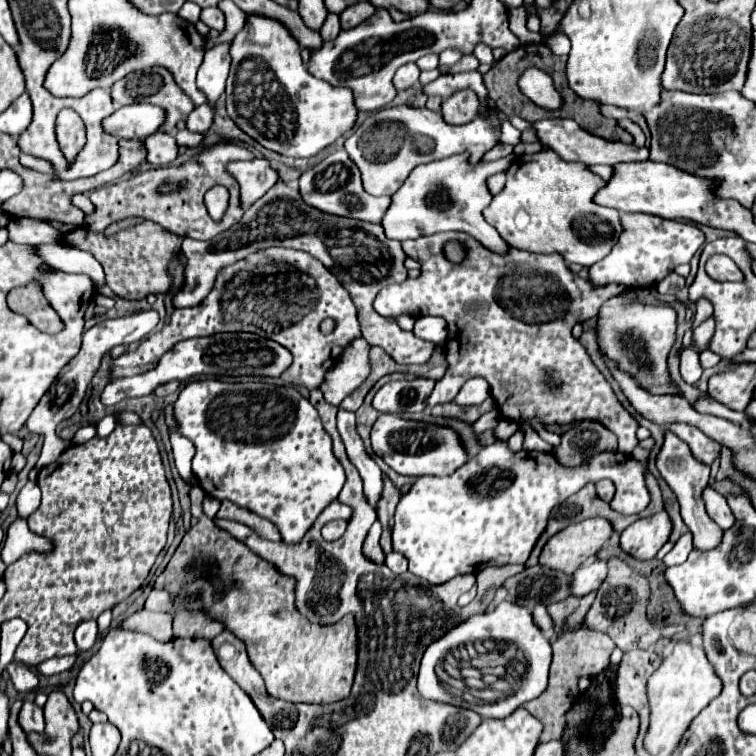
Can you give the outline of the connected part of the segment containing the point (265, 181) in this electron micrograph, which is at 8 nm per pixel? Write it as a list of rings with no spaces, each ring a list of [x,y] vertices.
[[[256,157],[252,161],[234,161],[228,165],[228,171],[240,183],[240,207],[250,207],[256,199],[260,199],[276,181],[276,171],[270,169],[264,157]]]

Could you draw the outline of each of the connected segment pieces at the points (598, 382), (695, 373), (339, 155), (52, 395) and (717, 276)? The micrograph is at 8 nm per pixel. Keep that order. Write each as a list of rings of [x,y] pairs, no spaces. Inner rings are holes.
[[[436,233],[414,241],[404,241],[402,249],[408,257],[422,265],[422,273],[418,279],[406,279],[404,283],[384,287],[374,300],[374,309],[380,315],[392,319],[402,313],[408,313],[412,317],[416,317],[416,313],[430,313],[442,317],[448,323],[448,337],[444,343],[448,369],[444,377],[436,381],[428,397],[428,409],[440,403],[448,403],[448,399],[452,401],[464,381],[468,381],[470,377],[484,377],[490,383],[490,393],[500,415],[510,421],[516,421],[520,431],[524,433],[526,451],[546,451],[548,447],[546,441],[540,439],[538,431],[530,425],[532,419],[538,419],[542,425],[560,427],[574,421],[596,421],[618,437],[620,453],[632,453],[632,449],[638,445],[636,419],[620,405],[604,375],[590,361],[586,349],[572,337],[574,323],[596,315],[602,303],[626,289],[624,285],[594,287],[588,281],[574,277],[558,253],[540,255],[512,249],[508,257],[496,257],[466,233]],[[448,241],[460,241],[464,245],[466,257],[462,259],[462,263],[452,263],[446,257],[444,245]]]
[[[688,331],[684,335],[684,351],[682,351],[682,357],[680,357],[680,375],[682,375],[682,379],[686,383],[692,385],[692,383],[696,383],[700,379],[702,367],[700,367],[700,361],[698,361],[698,353],[688,349],[690,347],[690,337],[692,337],[692,333]]]
[[[336,151],[326,159],[322,159],[318,165],[314,165],[312,169],[304,171],[298,179],[298,185],[302,201],[306,205],[338,217],[352,217],[360,221],[380,223],[390,205],[390,197],[372,197],[364,191],[360,181],[360,171],[356,171],[356,165],[350,161],[346,151]]]
[[[144,311],[144,313],[138,313],[138,315],[132,315],[132,317],[122,317],[122,319],[108,319],[108,321],[102,321],[98,325],[94,325],[92,329],[88,329],[82,337],[82,347],[78,351],[76,357],[72,357],[64,369],[60,371],[60,375],[56,377],[56,381],[52,383],[52,387],[48,389],[48,393],[44,393],[44,397],[40,399],[40,403],[36,405],[36,409],[32,411],[26,427],[30,433],[38,433],[42,435],[44,439],[48,439],[50,433],[56,431],[56,425],[62,423],[64,419],[72,417],[82,399],[84,399],[84,393],[86,393],[86,387],[92,379],[92,375],[98,371],[98,365],[100,365],[100,357],[104,353],[108,353],[112,347],[116,345],[130,345],[130,343],[136,343],[140,339],[144,339],[154,327],[158,325],[158,313],[156,311]]]
[[[712,255],[708,261],[706,261],[706,273],[712,277],[712,279],[720,282],[732,281],[740,282],[744,281],[744,275],[742,271],[736,267],[736,263],[726,257],[726,255]]]

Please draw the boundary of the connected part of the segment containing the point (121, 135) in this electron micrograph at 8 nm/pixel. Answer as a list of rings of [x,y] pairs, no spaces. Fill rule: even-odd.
[[[136,103],[120,107],[102,121],[106,133],[118,139],[144,139],[158,131],[164,121],[164,111],[156,105]]]

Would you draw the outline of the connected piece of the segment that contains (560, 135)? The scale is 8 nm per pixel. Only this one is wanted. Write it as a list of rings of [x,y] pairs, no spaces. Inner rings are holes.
[[[516,115],[508,117],[508,121],[518,129],[518,131],[526,131],[526,129],[534,129],[538,141],[544,147],[550,147],[552,151],[556,151],[562,159],[566,161],[580,161],[586,165],[594,165],[594,163],[604,163],[604,165],[614,165],[620,161],[646,161],[648,159],[648,149],[646,147],[636,147],[634,143],[624,145],[620,141],[602,141],[596,135],[586,133],[584,129],[580,129],[576,125],[576,121],[572,119],[544,119],[544,121],[536,121],[536,123],[528,123]]]

